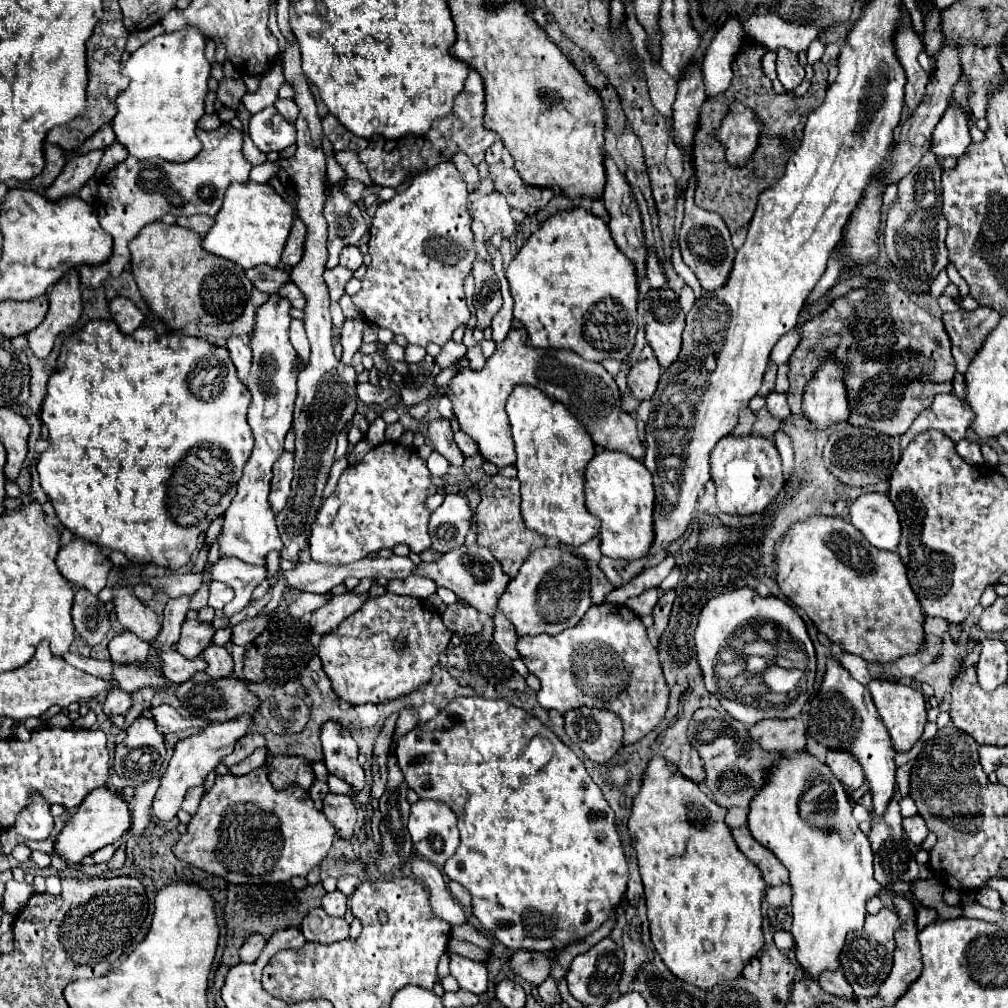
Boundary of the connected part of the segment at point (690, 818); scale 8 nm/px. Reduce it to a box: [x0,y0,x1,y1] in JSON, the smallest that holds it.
[628,757,766,987]

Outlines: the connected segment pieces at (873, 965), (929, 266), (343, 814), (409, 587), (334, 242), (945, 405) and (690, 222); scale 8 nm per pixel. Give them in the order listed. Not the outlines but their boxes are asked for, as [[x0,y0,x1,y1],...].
[[840,907,900,999],[884,149,948,297],[324,793,356,839],[388,575,436,599],[324,183,368,267],[900,393,974,449],[678,175,736,291]]

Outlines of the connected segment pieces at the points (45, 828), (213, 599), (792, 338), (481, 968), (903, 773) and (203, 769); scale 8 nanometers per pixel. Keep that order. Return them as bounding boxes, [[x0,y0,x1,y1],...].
[[14,797,54,839],[208,581,234,609],[770,325,802,365],[450,955,488,995],[896,763,912,795],[152,717,252,821]]

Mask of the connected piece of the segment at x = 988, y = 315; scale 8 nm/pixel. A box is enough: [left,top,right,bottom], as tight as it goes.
[944,307,1000,375]

